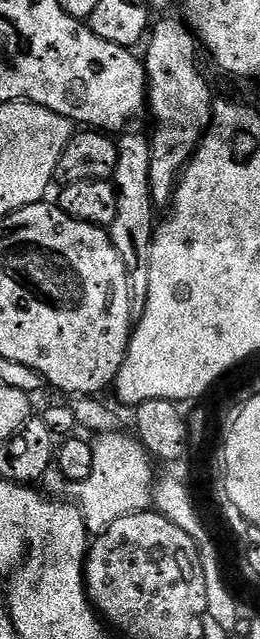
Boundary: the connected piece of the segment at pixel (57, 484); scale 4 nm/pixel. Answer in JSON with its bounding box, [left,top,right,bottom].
[40,430,155,530]

